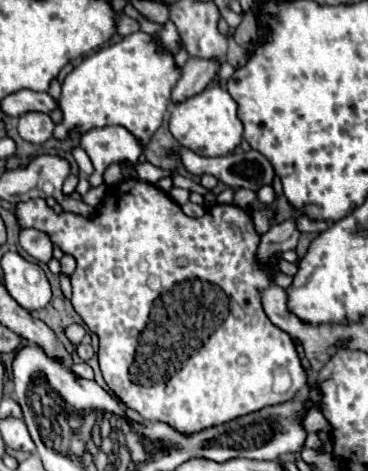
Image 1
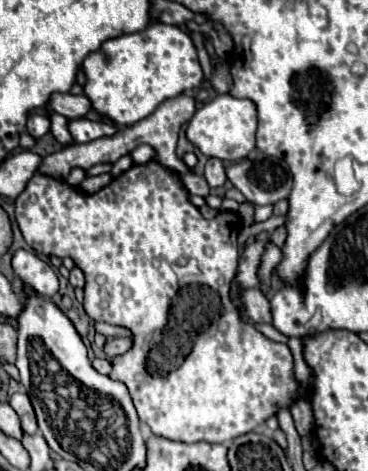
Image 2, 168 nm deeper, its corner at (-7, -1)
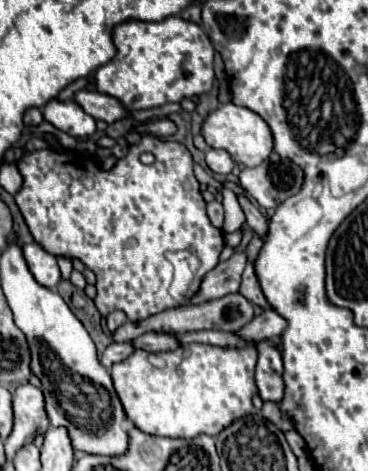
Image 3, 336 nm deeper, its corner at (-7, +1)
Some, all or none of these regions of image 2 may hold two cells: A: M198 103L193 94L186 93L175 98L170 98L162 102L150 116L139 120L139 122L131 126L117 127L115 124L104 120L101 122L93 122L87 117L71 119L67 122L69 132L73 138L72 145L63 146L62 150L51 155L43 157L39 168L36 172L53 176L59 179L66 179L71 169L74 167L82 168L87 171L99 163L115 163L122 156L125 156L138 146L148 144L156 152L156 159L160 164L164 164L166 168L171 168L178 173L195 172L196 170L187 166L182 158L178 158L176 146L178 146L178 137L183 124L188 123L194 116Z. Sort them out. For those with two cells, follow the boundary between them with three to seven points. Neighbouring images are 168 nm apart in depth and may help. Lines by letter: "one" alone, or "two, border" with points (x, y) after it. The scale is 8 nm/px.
A: two, border (118, 127), (111, 134), (86, 142), (74, 143)

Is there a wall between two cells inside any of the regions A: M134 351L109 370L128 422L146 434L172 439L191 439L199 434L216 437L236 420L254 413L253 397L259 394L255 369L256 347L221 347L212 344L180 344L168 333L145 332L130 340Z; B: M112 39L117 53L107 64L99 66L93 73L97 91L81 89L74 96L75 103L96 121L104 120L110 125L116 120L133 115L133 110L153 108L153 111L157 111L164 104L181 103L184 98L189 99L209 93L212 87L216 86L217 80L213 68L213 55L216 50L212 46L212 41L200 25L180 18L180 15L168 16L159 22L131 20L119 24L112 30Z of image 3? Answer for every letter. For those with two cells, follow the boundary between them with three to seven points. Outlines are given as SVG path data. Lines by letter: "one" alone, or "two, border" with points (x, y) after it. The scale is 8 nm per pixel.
A: two, border (180, 345), (173, 349), (158, 351), (134, 349)
B: two, border (97, 91), (112, 95), (129, 115)

